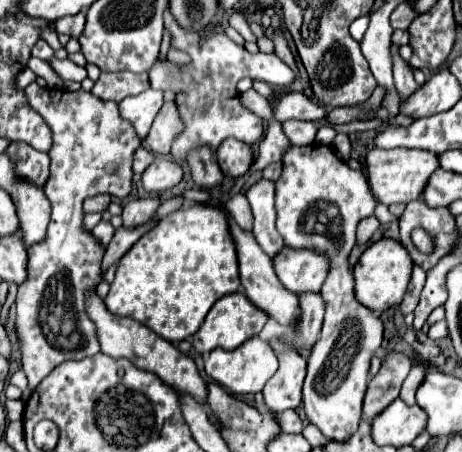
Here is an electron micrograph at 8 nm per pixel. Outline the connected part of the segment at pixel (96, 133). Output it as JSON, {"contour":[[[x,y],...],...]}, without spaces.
{"contour":[[[32,83],[24,89],[30,107],[48,123],[52,131],[52,147],[50,155],[50,179],[44,185],[44,193],[52,203],[52,221],[48,225],[48,235],[44,243],[36,247],[28,247],[28,277],[18,287],[16,297],[16,333],[20,337],[22,349],[22,369],[28,377],[28,389],[22,399],[26,401],[30,393],[38,387],[38,383],[60,363],[70,359],[92,357],[100,351],[96,339],[96,327],[84,313],[84,291],[96,287],[100,283],[100,261],[104,255],[104,245],[90,231],[84,229],[84,209],[82,203],[90,195],[110,193],[118,199],[124,199],[130,193],[132,183],[132,153],[140,145],[132,125],[118,115],[118,103],[102,101],[88,91],[60,91],[40,87]]]}

